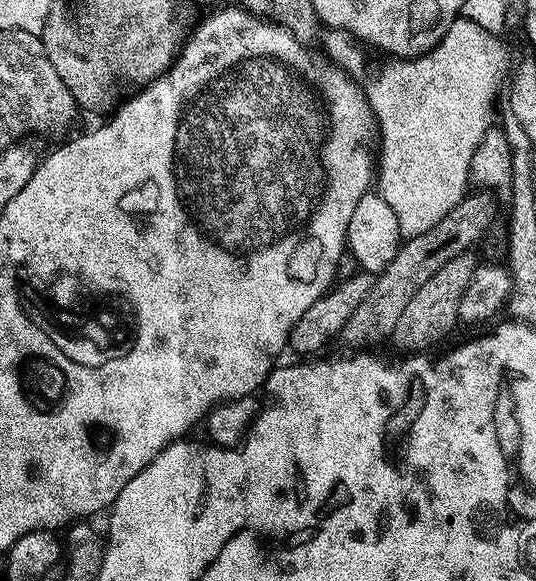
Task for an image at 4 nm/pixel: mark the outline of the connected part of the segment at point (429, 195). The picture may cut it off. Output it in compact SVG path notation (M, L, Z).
M453 20L444 38L440 38L431 52L409 58L387 59L387 64L375 74L374 81L365 85L366 97L378 119L380 137L376 192L384 198L384 202L388 202L388 206L392 206L392 214L396 214L403 237L409 238L424 234L424 230L432 230L432 226L436 226L436 222L440 222L440 218L444 218L444 214L448 214L448 210L452 210L452 206L456 206L467 195L466 184L471 183L472 154L486 133L491 131L494 103L498 100L498 91L501 88L503 91L508 76L506 63L510 56L506 53L502 38L471 20Z

